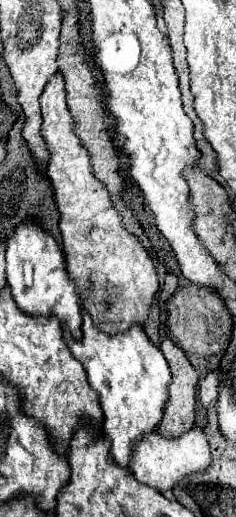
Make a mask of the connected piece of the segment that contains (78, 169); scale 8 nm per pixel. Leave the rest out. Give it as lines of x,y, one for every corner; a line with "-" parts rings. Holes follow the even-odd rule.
56,74
48,82
40,98
40,106
44,118
42,138
50,152
50,164
46,174
54,186
56,206
62,214
60,232
64,238
70,280
76,284
80,282
80,278
102,278
104,282
116,280
116,286
120,286
120,300
118,296
112,296
110,290
104,290
102,294
94,296
94,304
100,306
94,316
94,322
104,334
120,334
134,324
144,326
158,292
158,276
144,246
124,230
122,220
108,196
108,190
92,174
90,156
72,130
74,120
66,106
66,92
60,74
-
114,322
120,322
120,332
116,332

